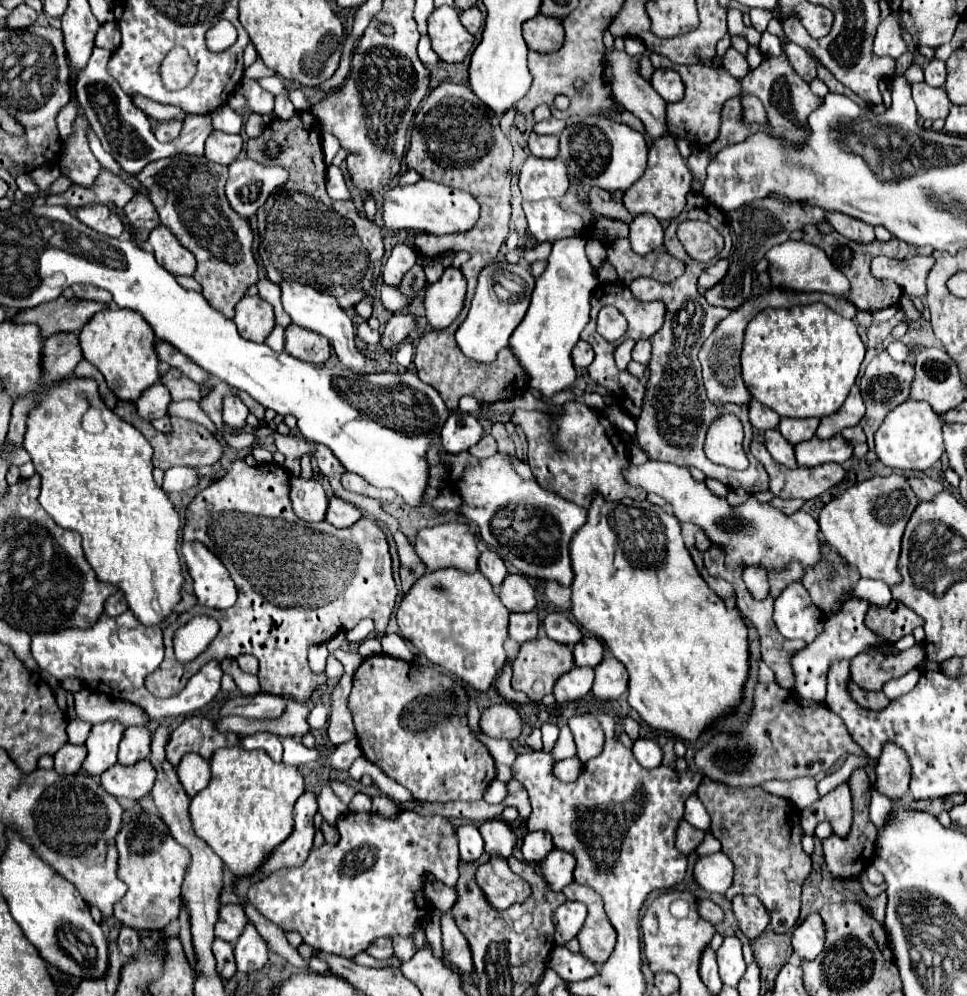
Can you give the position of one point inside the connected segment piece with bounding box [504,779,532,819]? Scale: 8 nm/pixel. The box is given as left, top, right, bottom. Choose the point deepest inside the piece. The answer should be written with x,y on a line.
517,797

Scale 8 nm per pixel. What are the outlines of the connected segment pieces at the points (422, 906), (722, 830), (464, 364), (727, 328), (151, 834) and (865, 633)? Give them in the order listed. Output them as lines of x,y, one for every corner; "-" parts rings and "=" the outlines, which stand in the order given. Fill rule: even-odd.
400,811
394,819
378,813
348,813
338,823
338,831
340,841
328,849
312,849
302,867
278,869
250,885
248,901
282,931
298,931
308,945
346,959
366,951
378,937
410,937
416,951
426,947
428,939
422,929
422,921
430,911
424,893
426,875
434,875
448,887
458,881
458,837
452,821
440,815
422,817
412,811
=
704,777
698,787
698,799
704,803
706,811
712,817
712,827
710,827
712,835
722,843
722,851
730,857
730,861
736,867
734,883
726,891
726,897
732,899
738,893
756,895
756,897
760,897
760,901
766,905
766,909
772,915
770,929
774,933
786,933
786,931
794,929
798,915
800,915
800,889
812,871
812,859
802,851
802,845
800,845
800,841
804,837
804,829
800,825
798,807
794,803
786,801
784,797
766,793
760,787
756,787
756,789
730,789
726,785
708,781
708,777
=
458,317
448,329
444,329
442,335
422,335
422,339
418,343
418,355
414,355
418,377
442,393
442,399
450,411
458,409
458,401
464,395
470,395
470,397
474,397
478,401
486,401
486,403
508,399
508,395
510,395
508,391
516,383
520,373
522,373
522,381
526,381
526,371
522,369
520,361
514,359
510,347
500,351
500,359
496,359
496,365
480,365
476,361
466,359
466,355
458,349
456,341
454,341
454,333
458,331
458,325
462,321
464,321
464,317
=
770,289
762,295
754,295
752,299
748,299
744,305
740,305
738,309
734,309
726,319
722,319
716,329
712,331
712,335
704,341
698,357
702,363
702,375
704,375
704,385
706,385
706,393
710,397
710,401
718,403
718,401
730,401
730,403
748,403
750,401
750,393
742,381
740,375
740,351
742,351
742,339
744,339
744,329
748,325
748,321
760,313
766,307
792,307
792,305
807,305
815,302
822,302
833,311
840,314
848,320
852,320
857,313
857,308
847,301
838,299
826,293
786,293
780,289
=
144,807
142,817
130,817
124,821
124,827
120,829
120,833
116,837
116,847
120,853
118,877
128,885
128,891
114,905
114,917
132,929
158,929
158,931
164,929
172,919
178,919
178,911
182,905
180,889
184,883
186,867
190,863
190,853
186,853
186,849
182,845
178,845
174,841
174,837
170,837
166,823
160,819
156,809
152,809
152,807
=
852,599
852,601
844,603
840,611
836,611
834,615
830,615
826,619
822,633
818,633
818,639
808,643
804,649
798,649
796,653
792,653
790,665
792,665
792,671
794,671
794,679
796,679
794,689
802,697
822,703
824,697
826,697
826,675
828,675
828,669
834,661
852,659
854,655
858,655
862,651
885,644
882,637
877,636
864,625
866,611
868,611
866,601

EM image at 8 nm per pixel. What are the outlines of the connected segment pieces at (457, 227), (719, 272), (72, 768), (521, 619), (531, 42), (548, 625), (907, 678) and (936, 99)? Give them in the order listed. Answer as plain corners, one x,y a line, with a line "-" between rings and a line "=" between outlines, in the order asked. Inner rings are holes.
420,179
418,183
404,185
404,187
396,185
384,191
382,219
388,231
414,229
416,233
432,233
432,235
462,233
462,231
470,231
476,225
478,213
480,213
480,205
470,193
428,179
=
718,259
712,267
702,271
702,275
698,277
698,285
702,289
708,289
708,287
716,285
726,275
726,271
728,271
728,259
=
66,743
62,749
56,751
54,755
54,769
60,773
60,775
72,775
76,773
80,767
82,767
82,761
86,759
86,747
84,745
72,745
72,743
=
510,613
510,637
518,643
526,643
536,639
538,633
538,615
530,613
=
540,13
534,19
524,23
524,39
526,39
530,51
536,51
536,53
558,51
564,41
562,21
=
548,613
546,619
542,621
542,625
544,625
548,637
562,643
562,645
574,647
576,641
582,639
580,627
564,613
=
914,668
898,679
887,682
882,691
889,700
894,700
910,692
917,684
921,673
=
926,83
912,85
912,97
922,119
946,119
950,111
950,99
946,97
944,89
930,87

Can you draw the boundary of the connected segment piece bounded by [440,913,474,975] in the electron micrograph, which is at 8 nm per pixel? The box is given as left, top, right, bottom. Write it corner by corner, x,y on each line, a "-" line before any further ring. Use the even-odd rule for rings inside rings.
442,913
440,915
440,927
442,927
442,941
444,941
444,955
448,961
458,965
462,973
472,973
474,963
472,963
472,953
470,947
466,945
466,937
458,929
452,913

